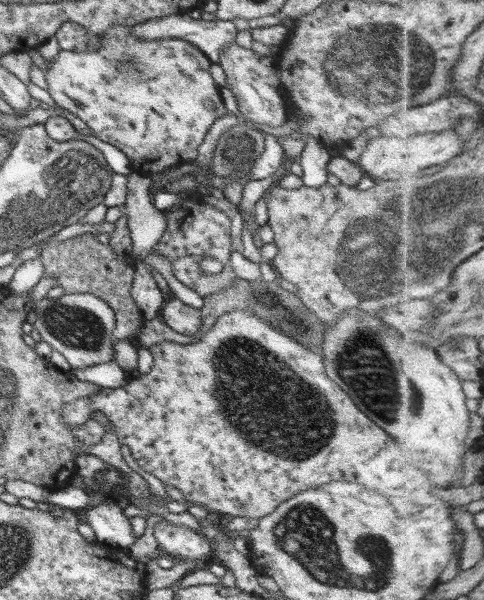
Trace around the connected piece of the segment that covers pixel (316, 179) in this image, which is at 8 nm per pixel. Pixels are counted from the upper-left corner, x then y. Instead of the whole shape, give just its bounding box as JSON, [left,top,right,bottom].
[299,139,332,188]

